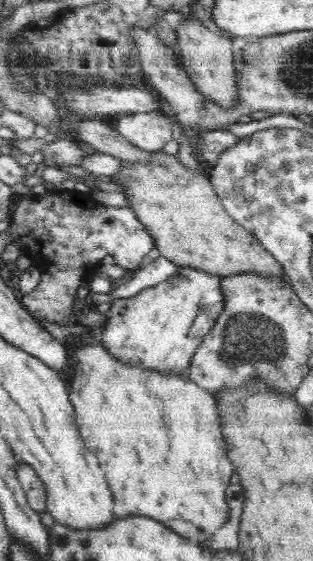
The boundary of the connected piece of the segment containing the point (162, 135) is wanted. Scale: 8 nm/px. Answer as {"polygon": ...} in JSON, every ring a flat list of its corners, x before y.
{"polygon":[[152,111,120,115,117,131,140,149,161,151,168,141,173,140,170,128,167,117]]}

